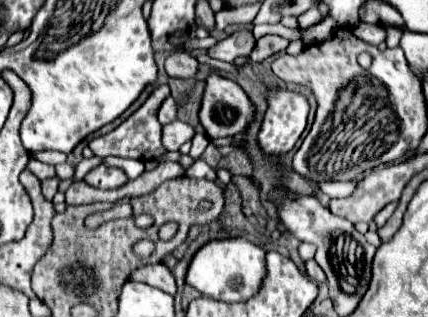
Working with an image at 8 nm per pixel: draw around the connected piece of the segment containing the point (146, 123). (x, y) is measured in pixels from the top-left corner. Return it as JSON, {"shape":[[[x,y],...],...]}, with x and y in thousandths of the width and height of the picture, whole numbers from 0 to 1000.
{"shape":[[[393,265],[369,271],[346,303],[346,315],[304,372],[294,372],[271,410],[262,410],[248,429],[229,429],[229,435],[210,442],[210,454],[206,454],[210,473],[234,498],[243,498],[243,492],[280,492],[280,498],[318,498],[318,505],[360,505],[360,498],[374,498],[374,492],[393,486],[393,473],[383,473],[383,454],[379,454],[379,397],[374,397],[374,385],[364,372],[369,341],[379,334],[379,322],[393,303],[397,303]]]}

